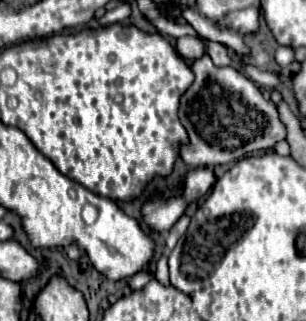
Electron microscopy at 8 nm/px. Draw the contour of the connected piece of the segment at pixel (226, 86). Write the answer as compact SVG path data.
M208 55L192 59L194 83L180 97L178 117L188 133L188 143L180 143L180 157L190 167L214 167L236 161L252 151L270 149L286 137L276 105L264 99L260 89L234 67L216 67Z

